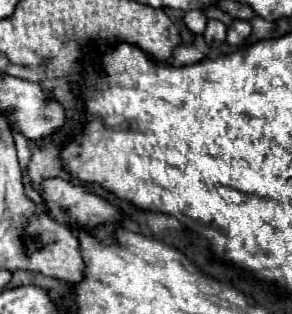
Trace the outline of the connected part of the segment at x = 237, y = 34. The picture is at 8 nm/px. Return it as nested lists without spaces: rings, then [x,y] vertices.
[[[235,20],[227,30],[227,44],[241,46],[251,36],[251,24],[247,20]]]

